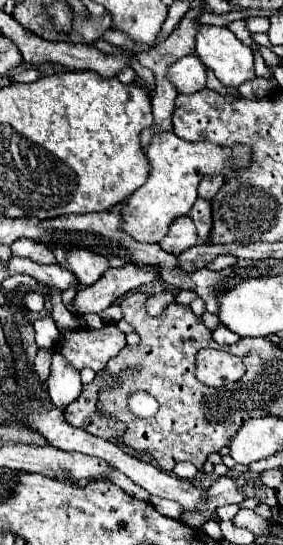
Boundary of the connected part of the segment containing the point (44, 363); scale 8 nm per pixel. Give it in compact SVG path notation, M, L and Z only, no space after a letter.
M38 349L38 355L34 359L34 369L40 381L44 381L50 371L50 359L52 359L52 349Z

